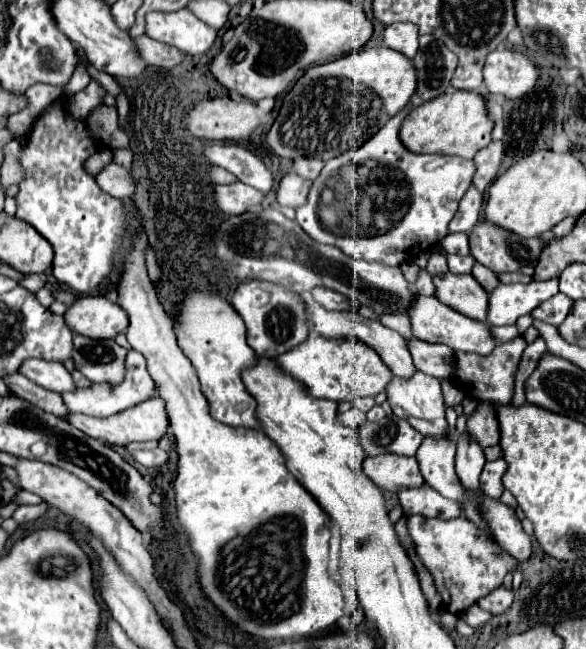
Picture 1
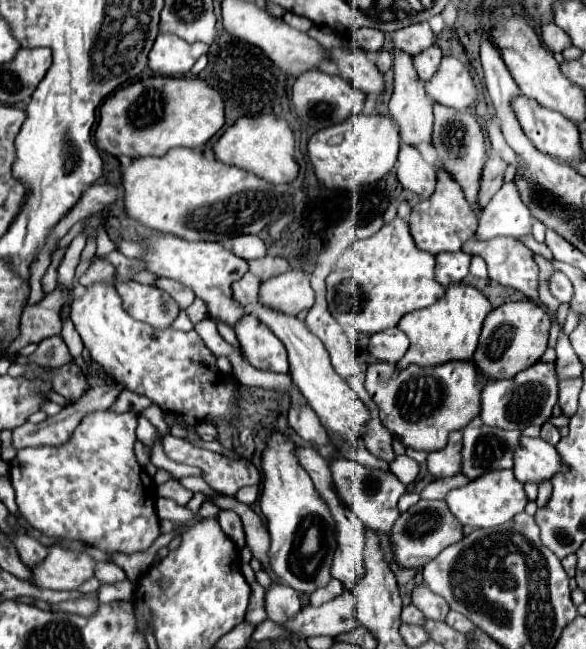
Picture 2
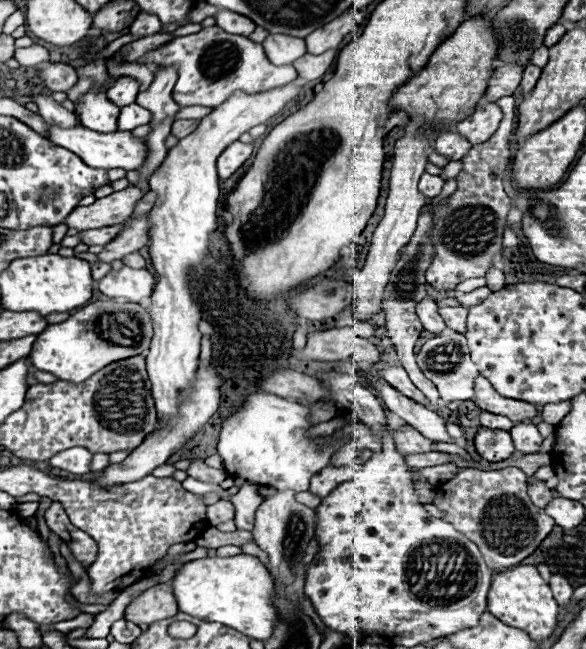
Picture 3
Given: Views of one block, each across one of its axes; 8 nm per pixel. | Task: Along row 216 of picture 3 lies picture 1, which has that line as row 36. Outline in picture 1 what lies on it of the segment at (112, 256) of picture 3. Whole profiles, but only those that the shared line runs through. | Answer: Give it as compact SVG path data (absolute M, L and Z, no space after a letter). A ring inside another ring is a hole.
M140 36L140 38L132 38L136 42L136 50L140 50L142 58L146 58L148 64L156 66L156 68L172 68L176 64L182 62L184 54L168 44L162 44L158 40L152 40L148 36Z

